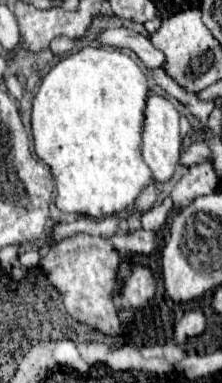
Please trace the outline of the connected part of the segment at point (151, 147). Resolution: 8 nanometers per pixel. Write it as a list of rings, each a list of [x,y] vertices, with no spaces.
[[[148,91],[146,107],[144,107],[144,125],[142,125],[142,157],[148,163],[148,167],[154,173],[154,179],[158,183],[168,181],[174,175],[174,169],[180,159],[182,151],[182,137],[180,137],[180,125],[178,125],[180,113],[172,105],[170,99]]]

